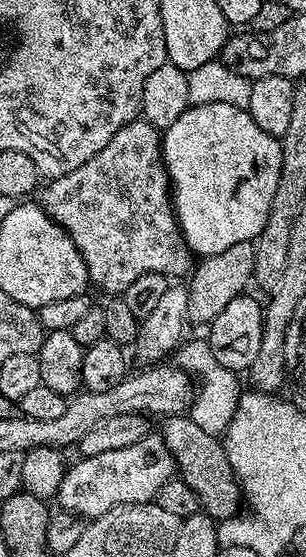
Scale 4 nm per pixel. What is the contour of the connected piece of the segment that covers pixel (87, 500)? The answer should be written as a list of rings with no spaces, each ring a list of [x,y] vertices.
[[[150,434],[123,450],[107,450],[104,454],[81,456],[78,464],[70,463],[55,497],[64,511],[82,518],[96,518],[107,510],[124,504],[147,504],[168,480],[174,479],[173,455],[165,437]]]

